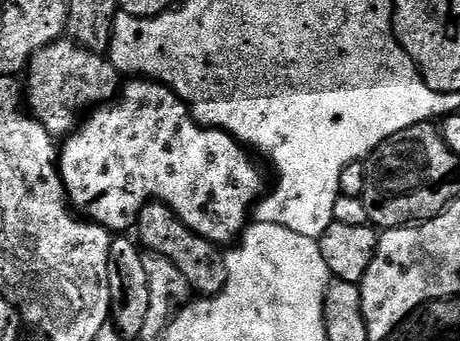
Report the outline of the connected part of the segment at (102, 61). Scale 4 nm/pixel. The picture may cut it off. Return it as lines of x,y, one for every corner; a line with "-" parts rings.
70,38
55,40
32,55
26,69
27,76
27,111
54,138
71,136
85,113
115,101
122,87
121,73
117,72
107,55
91,52

